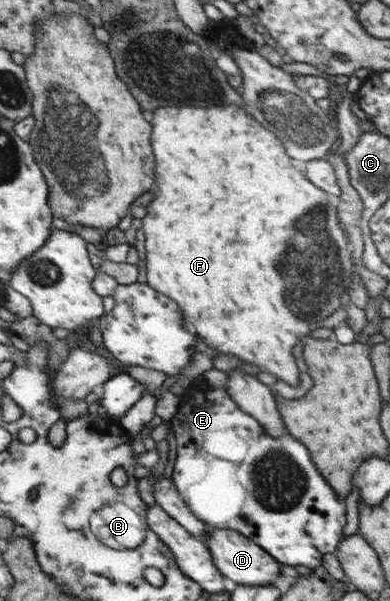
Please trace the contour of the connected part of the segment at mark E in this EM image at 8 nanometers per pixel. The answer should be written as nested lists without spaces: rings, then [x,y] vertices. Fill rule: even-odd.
[[[203,374],[198,375],[192,381],[191,389],[187,389],[182,398],[183,405],[180,405],[173,419],[169,421],[171,439],[172,442],[175,442],[176,453],[172,456],[168,476],[172,479],[173,484],[175,484],[177,492],[179,492],[183,500],[185,500],[187,507],[197,518],[201,518],[203,522],[208,524],[210,528],[231,529],[232,531],[241,533],[241,535],[245,537],[249,537],[249,539],[252,539],[259,547],[262,547],[267,553],[271,554],[279,563],[292,565],[293,567],[303,565],[303,567],[309,567],[311,570],[320,567],[322,565],[323,555],[325,555],[325,553],[335,553],[338,548],[347,518],[345,515],[345,500],[331,489],[331,485],[329,485],[329,483],[323,479],[323,475],[317,471],[315,463],[313,463],[311,457],[309,457],[309,451],[307,451],[299,441],[295,441],[291,435],[287,435],[287,432],[285,435],[281,435],[281,437],[271,437],[271,435],[267,435],[264,427],[257,419],[251,417],[251,415],[245,413],[245,411],[239,410],[239,407],[231,400],[231,396],[223,387],[214,388],[210,386],[207,379],[203,377]]]

